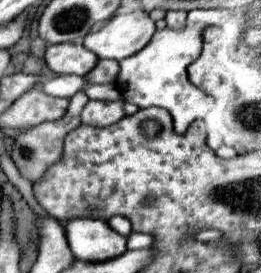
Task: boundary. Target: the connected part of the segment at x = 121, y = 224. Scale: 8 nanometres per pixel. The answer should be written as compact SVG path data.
M112 216L112 218L108 220L108 226L110 226L112 230L116 230L118 234L122 234L122 236L128 236L128 234L132 232L132 226L130 226L128 218L124 218L124 216Z

